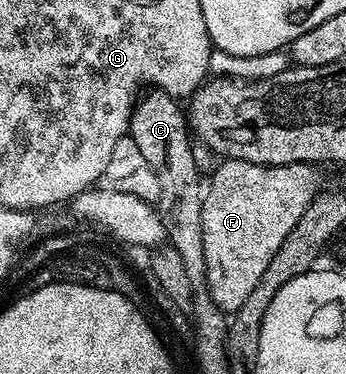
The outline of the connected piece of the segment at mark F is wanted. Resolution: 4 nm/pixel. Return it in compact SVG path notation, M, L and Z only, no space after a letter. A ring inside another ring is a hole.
M238 157L222 162L212 170L213 182L208 182L201 199L203 255L207 259L205 284L209 295L222 313L232 315L255 291L267 263L275 259L275 251L279 251L291 227L303 219L303 211L323 182L313 163L260 165Z

